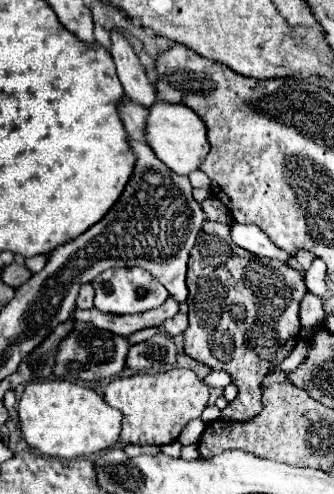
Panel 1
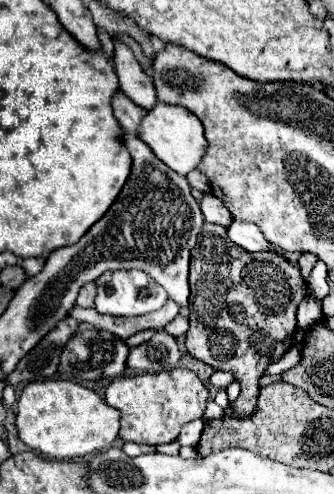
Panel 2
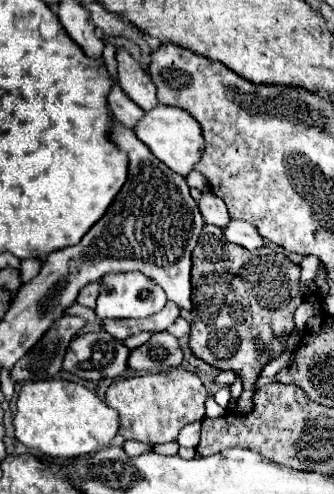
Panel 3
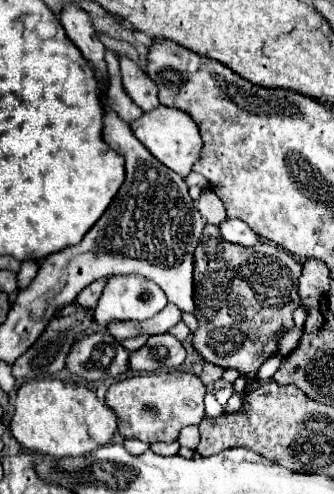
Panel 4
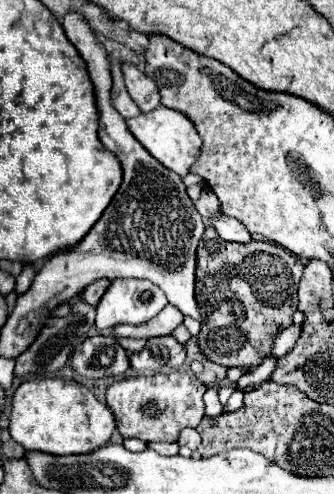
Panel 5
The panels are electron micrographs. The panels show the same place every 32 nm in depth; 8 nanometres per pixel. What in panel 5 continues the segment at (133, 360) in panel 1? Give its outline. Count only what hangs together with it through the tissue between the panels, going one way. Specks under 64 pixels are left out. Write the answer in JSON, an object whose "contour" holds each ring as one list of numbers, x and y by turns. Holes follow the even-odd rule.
{"contour":[[174,336,150,338,142,352,130,354,130,366,140,372,168,372,178,370,184,364,186,348,176,342]]}

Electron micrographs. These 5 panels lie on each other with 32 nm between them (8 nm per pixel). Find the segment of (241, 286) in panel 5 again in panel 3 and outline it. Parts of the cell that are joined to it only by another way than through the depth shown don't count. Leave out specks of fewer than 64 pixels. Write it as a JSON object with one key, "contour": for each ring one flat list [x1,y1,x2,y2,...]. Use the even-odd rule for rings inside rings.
{"contour":[[204,226,200,240,192,252,192,314,196,320,190,332,190,348,204,362,220,370,234,370,242,378,244,392,238,398,238,408,234,412,246,414,252,410,252,394,260,370,268,360,282,354,284,336,290,334,294,328,292,314,302,300,304,298,300,292,300,266,294,264,280,246,264,244,264,248,256,248,256,252,250,252,246,248,226,242,218,226]]}

